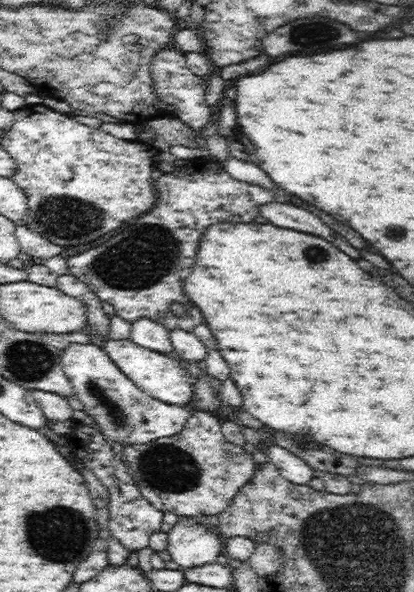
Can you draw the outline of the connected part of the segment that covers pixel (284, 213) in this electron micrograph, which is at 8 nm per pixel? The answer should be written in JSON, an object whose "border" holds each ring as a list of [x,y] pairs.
{"border":[[[288,200],[284,203],[272,201],[260,205],[259,215],[264,216],[268,222],[272,222],[276,226],[282,226],[282,228],[294,228],[300,232],[310,232],[310,234],[322,236],[330,242],[334,238],[334,232],[316,214],[288,204]]]}

